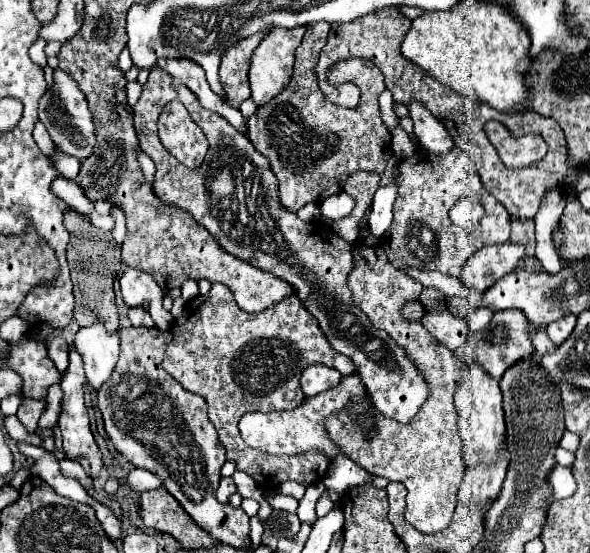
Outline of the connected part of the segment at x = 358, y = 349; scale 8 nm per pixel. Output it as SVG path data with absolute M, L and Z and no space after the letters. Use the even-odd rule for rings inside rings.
M153 67L133 113L141 149L157 167L153 185L155 195L161 201L191 213L227 253L249 263L253 261L255 267L271 271L293 285L307 311L317 317L331 345L355 361L355 371L365 379L375 407L385 417L401 423L411 421L427 401L429 383L407 357L405 349L399 347L387 333L375 329L367 315L353 305L351 291L347 287L347 273L351 271L351 243L337 237L325 225L319 227L317 223L305 223L295 213L287 211L279 201L279 183L267 157L261 155L231 123L217 113L203 109L191 89L177 83L163 69ZM173 99L187 107L193 121L199 123L209 139L207 157L197 169L189 169L171 157L157 137L157 117Z

